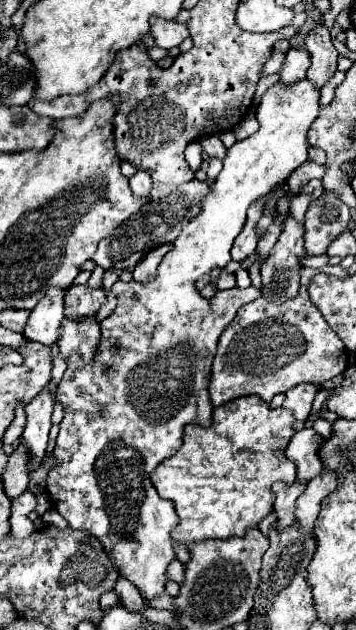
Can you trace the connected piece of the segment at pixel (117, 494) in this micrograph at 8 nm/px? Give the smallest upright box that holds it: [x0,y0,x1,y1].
[46,78,322,598]

